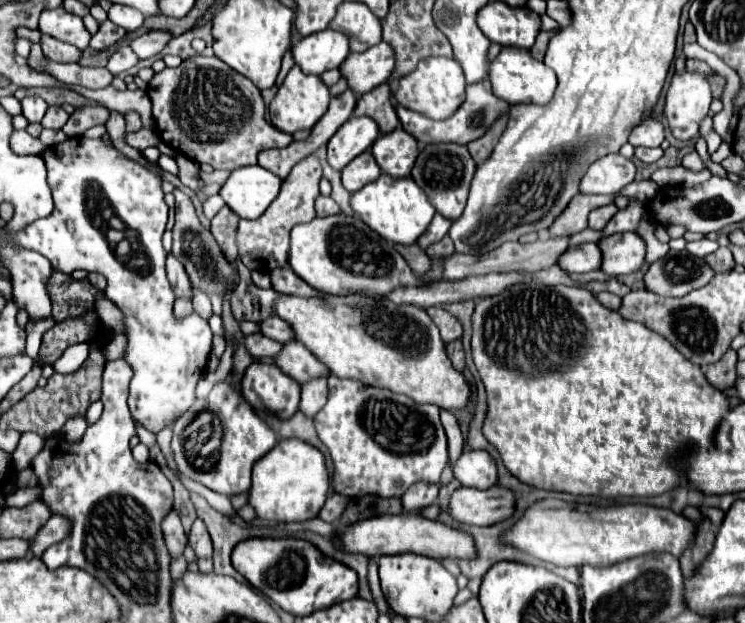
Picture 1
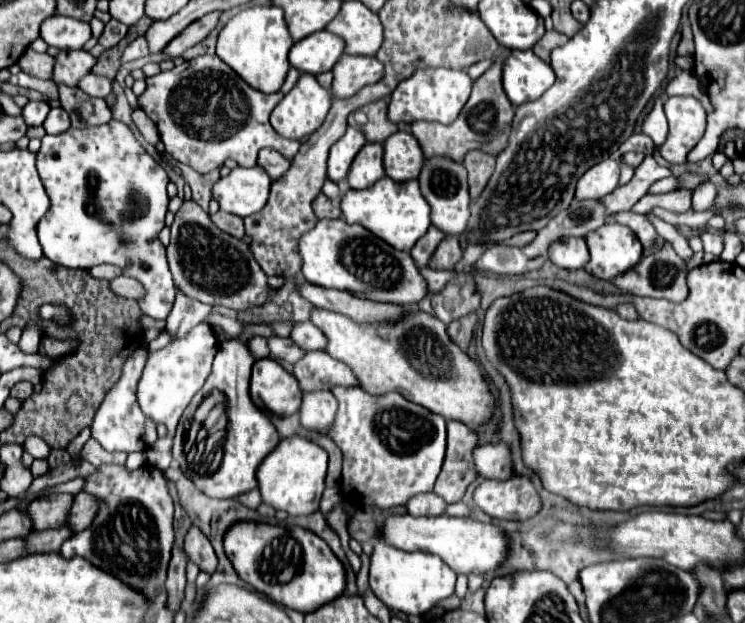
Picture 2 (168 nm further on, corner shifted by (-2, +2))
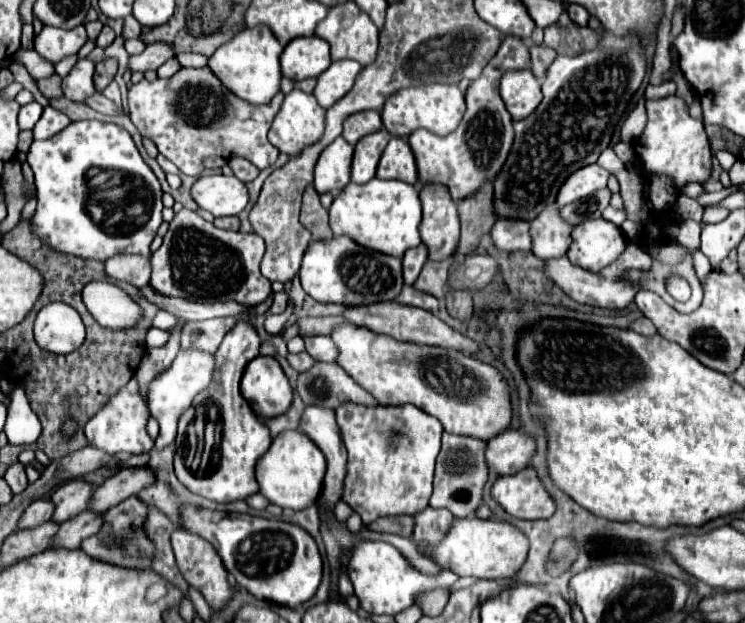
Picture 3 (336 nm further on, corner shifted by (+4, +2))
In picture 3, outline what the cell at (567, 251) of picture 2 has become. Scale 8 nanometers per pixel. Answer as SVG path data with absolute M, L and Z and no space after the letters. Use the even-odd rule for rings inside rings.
M545 208L537 220L531 222L531 252L539 260L559 258L567 252L571 244L571 224L565 224L561 216L557 216L559 208Z

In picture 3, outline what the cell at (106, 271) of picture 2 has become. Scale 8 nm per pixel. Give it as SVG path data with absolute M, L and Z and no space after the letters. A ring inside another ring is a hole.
M117 254L105 262L105 270L107 270L109 278L113 278L113 280L123 280L137 288L143 288L149 284L151 260L149 260L149 256Z

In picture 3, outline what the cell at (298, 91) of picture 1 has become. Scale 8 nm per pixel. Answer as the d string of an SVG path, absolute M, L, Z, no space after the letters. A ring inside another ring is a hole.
M293 90L285 96L283 106L279 114L273 120L273 126L269 130L269 142L279 148L279 152L287 156L299 156L305 146L313 146L325 130L325 108L321 108L313 94L305 94L301 90Z

